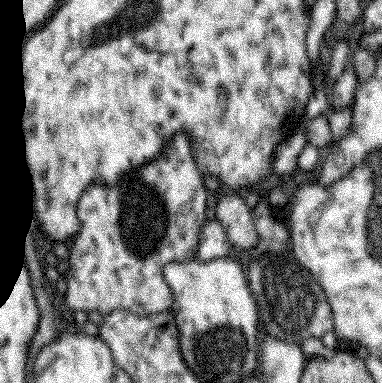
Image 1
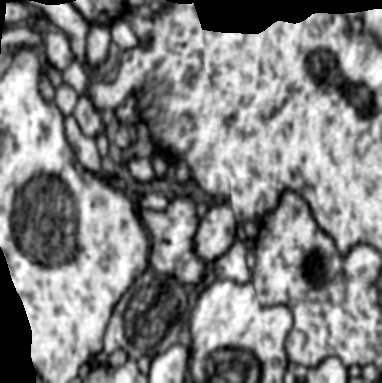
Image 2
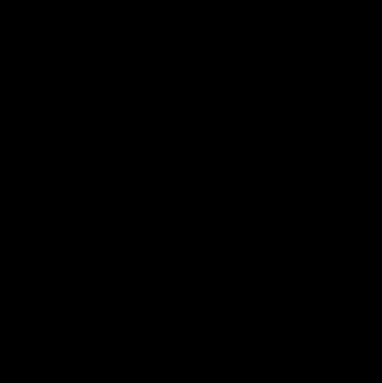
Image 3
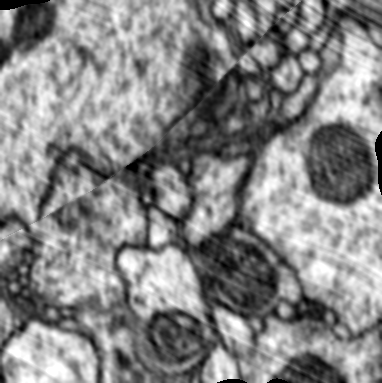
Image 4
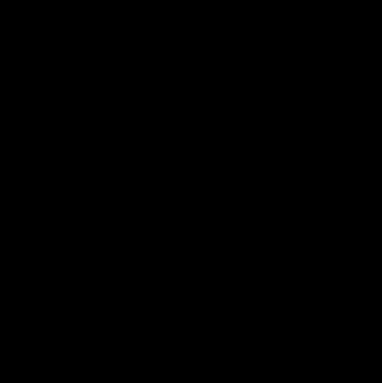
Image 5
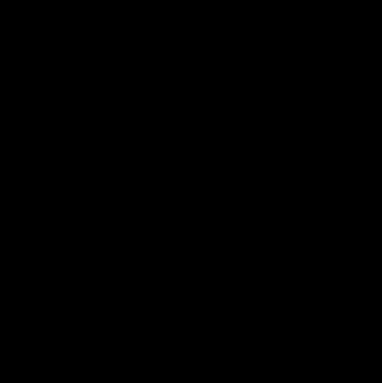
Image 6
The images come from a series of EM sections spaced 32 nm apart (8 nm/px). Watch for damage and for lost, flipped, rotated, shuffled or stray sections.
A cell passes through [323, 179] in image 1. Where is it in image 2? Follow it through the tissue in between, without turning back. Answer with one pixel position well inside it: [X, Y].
[86, 151]

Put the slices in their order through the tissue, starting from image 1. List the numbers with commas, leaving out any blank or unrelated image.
1, 2, 4

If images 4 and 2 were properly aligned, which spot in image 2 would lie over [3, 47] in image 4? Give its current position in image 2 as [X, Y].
[354, 92]

